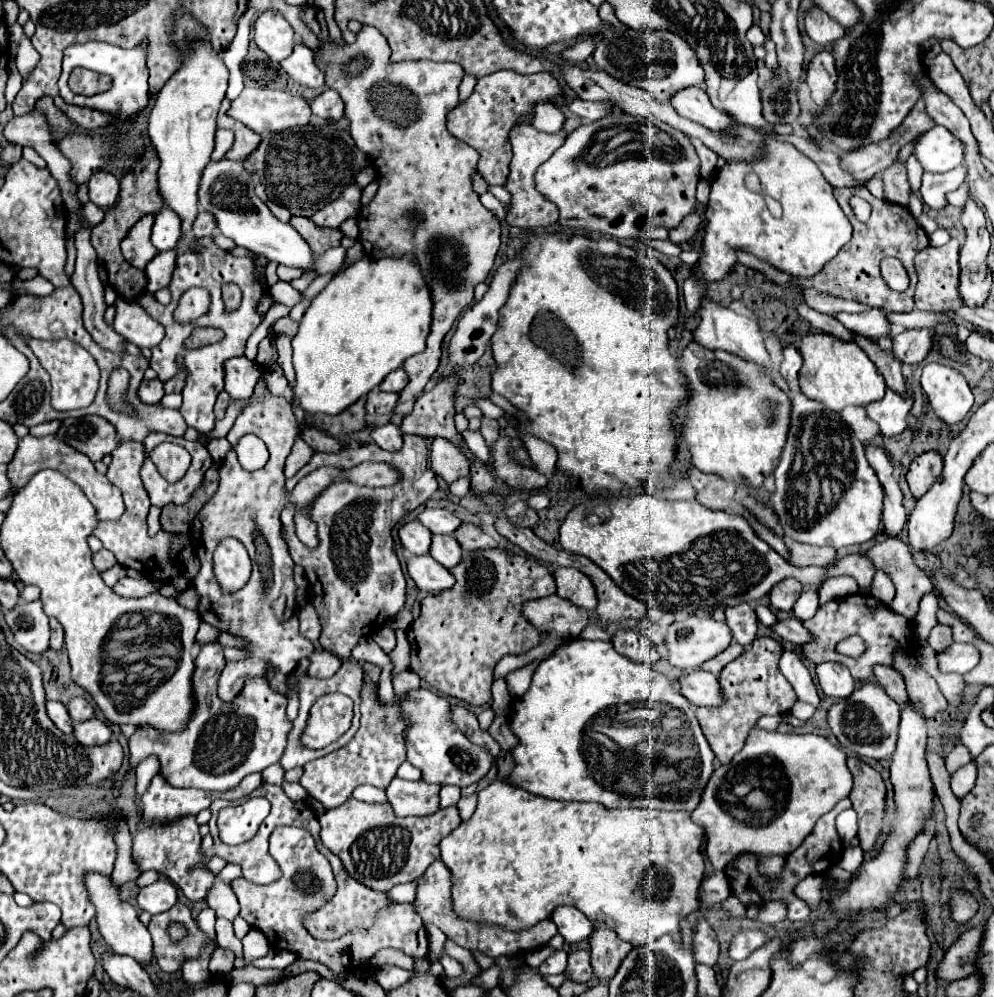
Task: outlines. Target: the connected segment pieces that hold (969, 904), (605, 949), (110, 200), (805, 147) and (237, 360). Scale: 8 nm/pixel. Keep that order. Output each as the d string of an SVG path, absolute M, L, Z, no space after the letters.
M960 891L952 895L952 905L954 905L952 917L954 917L958 923L968 921L968 919L976 913L976 909L978 909L976 899L970 897L970 895L966 895L966 893L960 893Z
M596 925L590 935L590 949L592 967L598 979L610 979L616 973L616 967L620 967L620 959L628 955L632 945L622 941L610 927Z
M96 171L88 181L88 195L94 205L100 209L108 209L114 205L120 191L118 179L108 171Z
M776 135L780 141L792 141L804 155L808 155L818 169L822 171L824 179L832 185L832 187L862 187L866 185L866 181L858 181L850 171L846 171L842 167L842 159L836 151L832 149L824 149L824 151L816 151L816 147L812 147L812 143L808 143L808 139L798 137L798 135Z
M232 357L224 363L224 389L232 399L250 399L258 377L260 367L256 361L248 361L246 357Z

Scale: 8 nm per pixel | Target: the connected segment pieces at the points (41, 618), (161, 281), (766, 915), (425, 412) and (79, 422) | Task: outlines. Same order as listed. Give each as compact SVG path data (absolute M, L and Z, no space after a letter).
M40 601L18 603L14 609L4 613L8 627L12 629L16 641L30 653L44 653L48 649L50 625L42 611Z
M160 251L144 269L146 273L146 291L154 293L162 287L166 287L170 283L170 275L172 275L172 267L176 261L176 251Z
M782 899L768 901L764 905L764 911L760 913L760 917L756 921L764 923L764 925L776 925L776 923L780 923L780 921L786 919L786 909L788 909L788 903L784 903Z
M448 375L430 391L424 391L416 399L414 411L404 417L400 429L402 433L420 437L444 437L450 443L462 447L464 439L454 427L454 387L456 377Z
M100 415L64 419L58 437L88 455L94 463L102 461L104 455L110 455L118 447L116 427Z

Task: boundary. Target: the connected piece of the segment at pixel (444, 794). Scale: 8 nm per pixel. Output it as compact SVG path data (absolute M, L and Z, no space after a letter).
M444 785L440 789L440 807L450 807L456 805L460 799L460 787L452 787L452 785Z

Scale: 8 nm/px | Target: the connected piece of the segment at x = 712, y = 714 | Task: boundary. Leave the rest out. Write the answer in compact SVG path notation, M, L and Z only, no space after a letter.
M756 637L752 645L738 659L730 661L720 673L718 683L724 703L720 707L698 707L696 717L710 743L716 759L726 765L740 751L744 739L756 719L762 715L784 715L796 703L796 693L788 679L778 671L778 659L782 655L782 643L772 637Z

